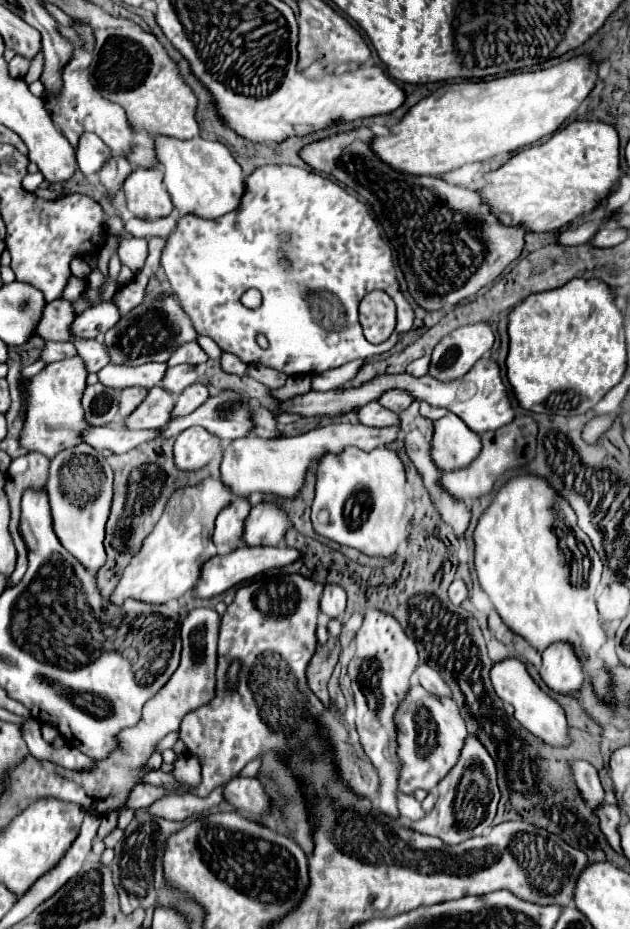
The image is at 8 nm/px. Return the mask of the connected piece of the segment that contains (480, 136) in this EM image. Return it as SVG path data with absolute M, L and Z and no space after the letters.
M575 55L547 69L513 73L491 81L445 83L445 87L439 89L439 93L421 99L397 125L393 125L389 137L375 137L373 151L397 171L409 175L437 175L437 177L465 163L483 161L501 153L513 153L517 149L537 143L539 139L553 135L593 91L599 79L597 69L599 61L593 61L591 55Z

